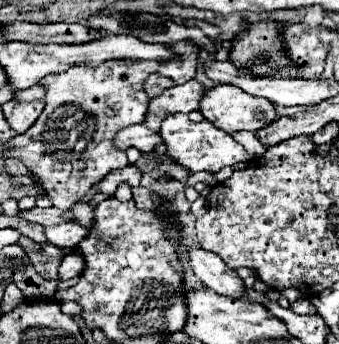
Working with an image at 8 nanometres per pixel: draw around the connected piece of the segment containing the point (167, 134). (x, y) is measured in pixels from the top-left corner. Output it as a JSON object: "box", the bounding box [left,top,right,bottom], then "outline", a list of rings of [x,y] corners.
{"box":[161,114,251,172],"outline":[[[171,114],[169,118],[165,118],[161,122],[161,136],[167,144],[167,156],[191,172],[199,172],[199,170],[219,172],[225,166],[233,166],[237,162],[249,162],[251,160],[247,150],[241,144],[237,144],[231,138],[231,134],[215,128],[207,120],[195,124],[185,114]]]}

